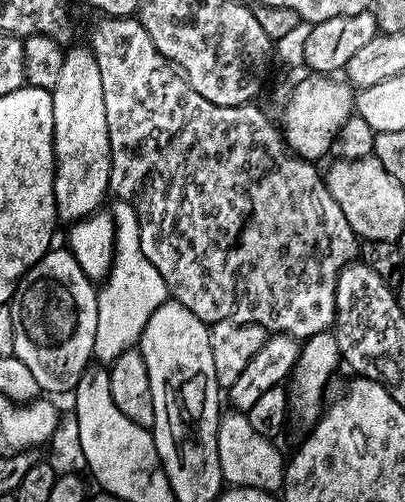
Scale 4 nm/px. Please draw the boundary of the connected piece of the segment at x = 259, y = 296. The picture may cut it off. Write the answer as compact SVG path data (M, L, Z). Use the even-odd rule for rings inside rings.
M139 17L99 19L101 22L92 30L90 47L94 58L98 62L101 72L103 99L106 104L106 121L109 129L110 164L109 191L117 199L130 208L138 216L140 225L140 243L142 252L146 252L146 260L158 268L162 280L166 280L169 295L180 302L198 320L206 323L237 322L246 324L253 322L272 334L289 334L292 338L301 340L331 331L336 324L336 289L338 276L342 268L346 268L358 258L358 239L354 228L350 228L350 220L338 208L338 200L330 196L325 175L320 174L317 163L308 162L299 158L297 154L288 149L281 131L256 107L249 104L236 107L222 107L204 100L191 87L183 73L154 46L153 40L147 35L146 28L140 23Z

